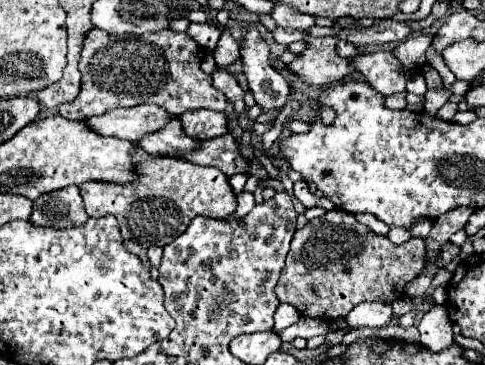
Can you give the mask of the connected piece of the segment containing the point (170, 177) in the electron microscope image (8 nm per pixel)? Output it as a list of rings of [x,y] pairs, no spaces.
[[[150,157],[138,165],[142,177],[138,179],[140,183],[126,183],[126,185],[114,185],[114,183],[104,183],[104,181],[90,181],[80,185],[80,193],[86,205],[86,213],[90,217],[104,217],[104,215],[114,215],[118,219],[120,231],[124,239],[130,239],[138,243],[140,247],[148,249],[152,245],[164,247],[170,241],[174,241],[182,231],[190,225],[190,221],[196,215],[206,215],[206,217],[216,217],[216,219],[226,219],[232,217],[236,211],[236,193],[232,191],[228,177],[214,169],[214,167],[200,167],[194,165],[186,159],[178,157]]]

